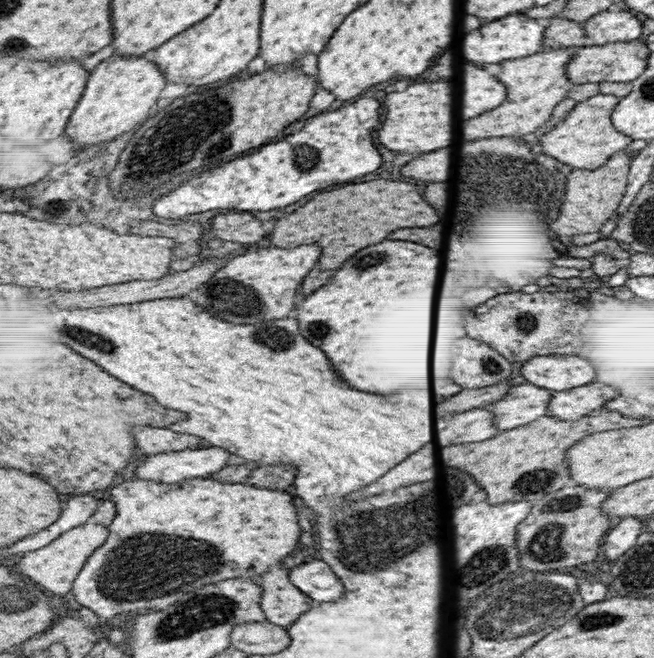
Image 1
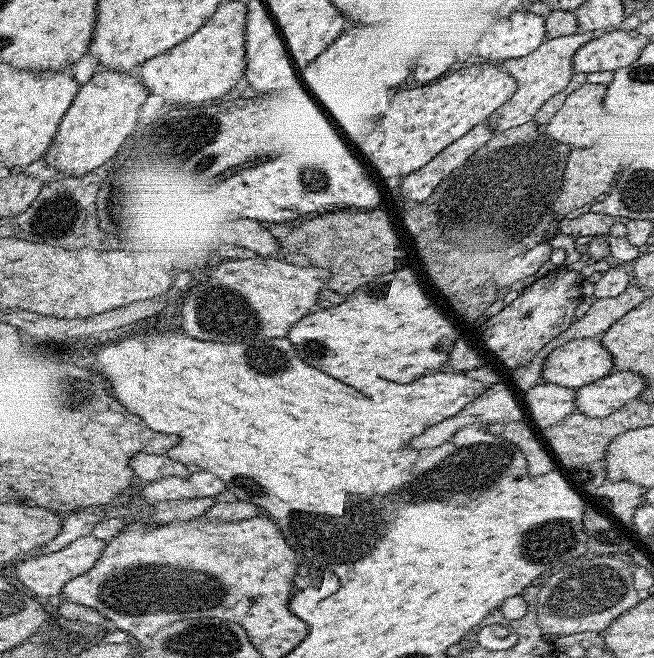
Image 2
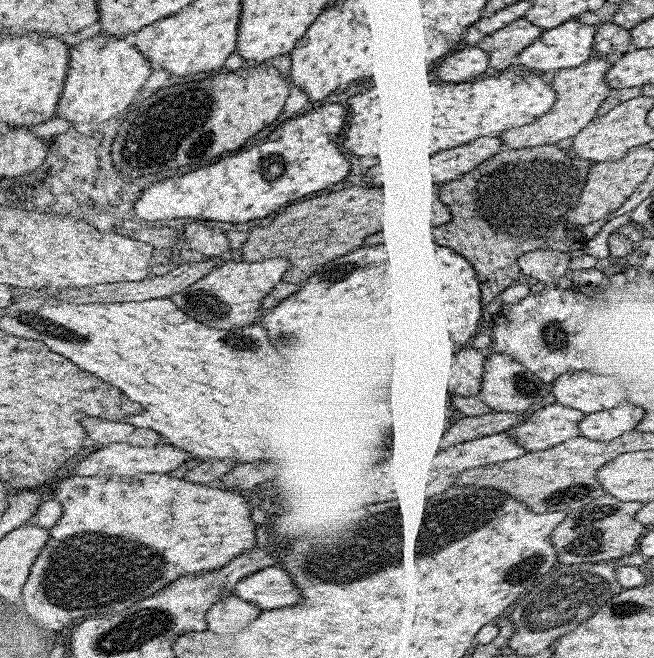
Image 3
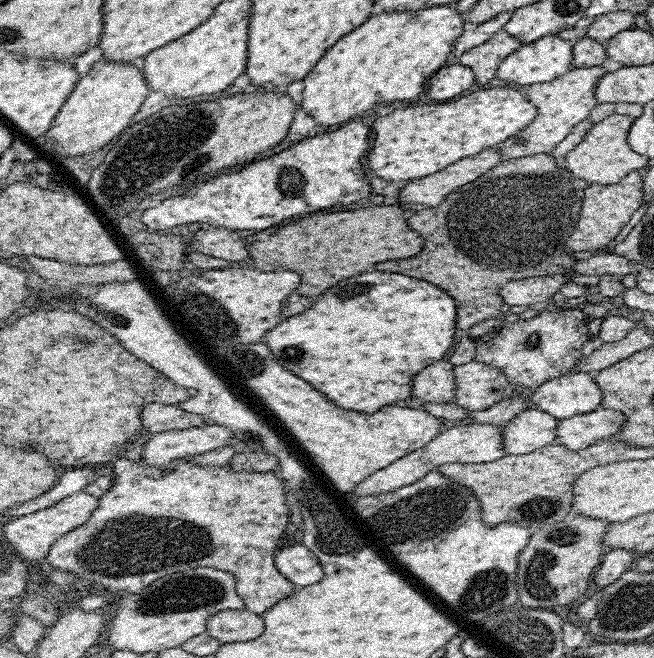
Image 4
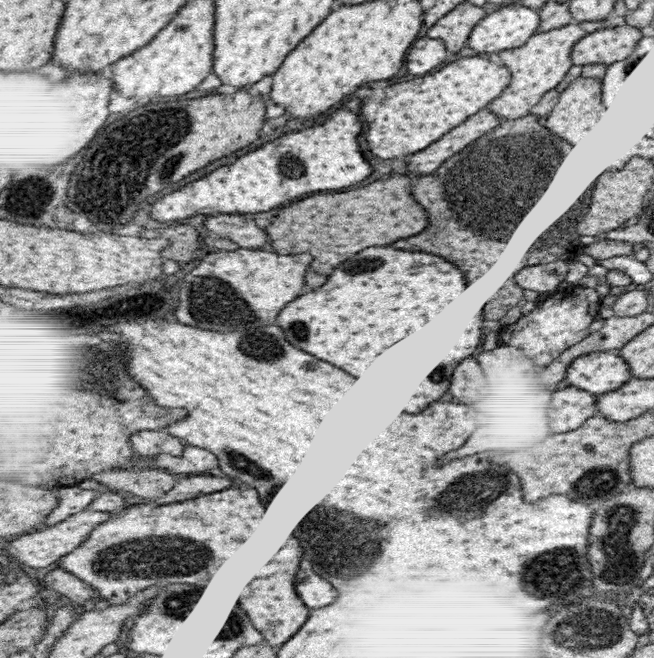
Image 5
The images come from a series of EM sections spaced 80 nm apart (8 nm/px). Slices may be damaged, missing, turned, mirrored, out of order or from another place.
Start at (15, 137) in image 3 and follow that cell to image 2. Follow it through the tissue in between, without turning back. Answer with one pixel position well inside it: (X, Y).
(14, 196)

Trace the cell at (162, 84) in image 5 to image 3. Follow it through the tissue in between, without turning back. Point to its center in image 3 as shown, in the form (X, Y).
(197, 43)

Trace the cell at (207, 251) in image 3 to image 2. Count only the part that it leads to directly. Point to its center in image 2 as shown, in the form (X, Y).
(249, 233)

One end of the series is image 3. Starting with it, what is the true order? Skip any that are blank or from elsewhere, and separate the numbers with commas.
3, 1, 4, 2, 5

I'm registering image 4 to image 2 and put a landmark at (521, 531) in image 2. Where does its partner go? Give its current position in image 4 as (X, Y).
(468, 577)

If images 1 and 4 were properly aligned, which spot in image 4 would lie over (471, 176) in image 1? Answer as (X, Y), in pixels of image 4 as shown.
(496, 203)

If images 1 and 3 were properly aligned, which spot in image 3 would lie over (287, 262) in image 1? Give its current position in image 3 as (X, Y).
(258, 276)

